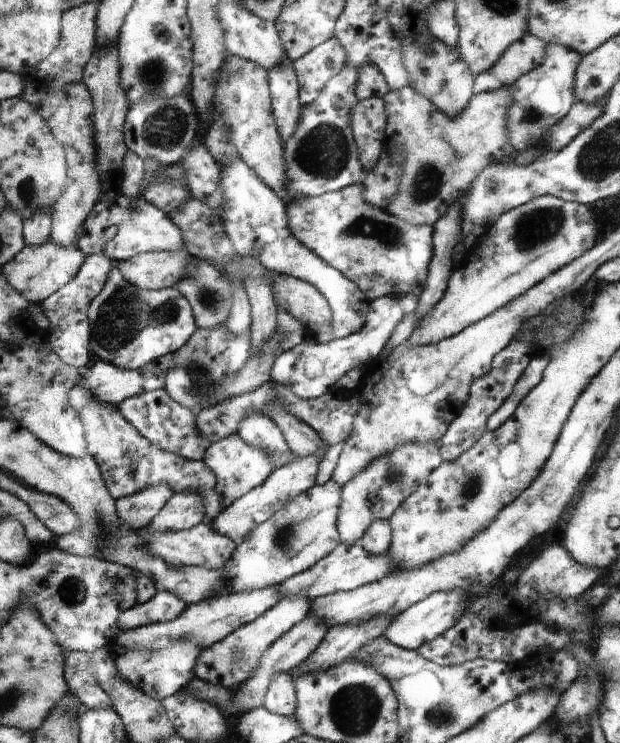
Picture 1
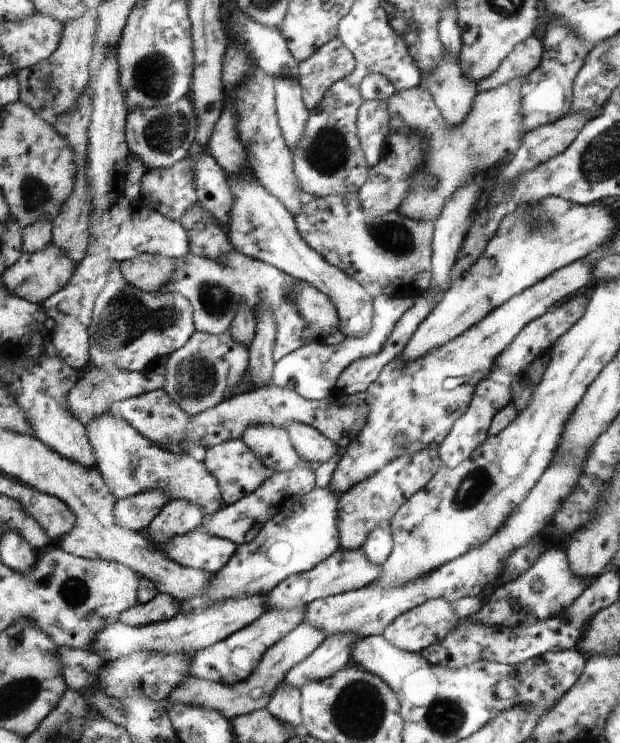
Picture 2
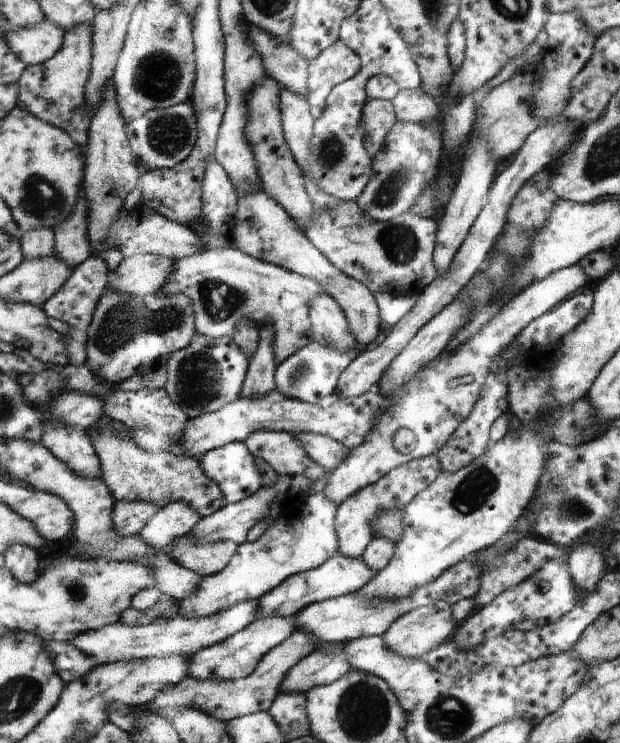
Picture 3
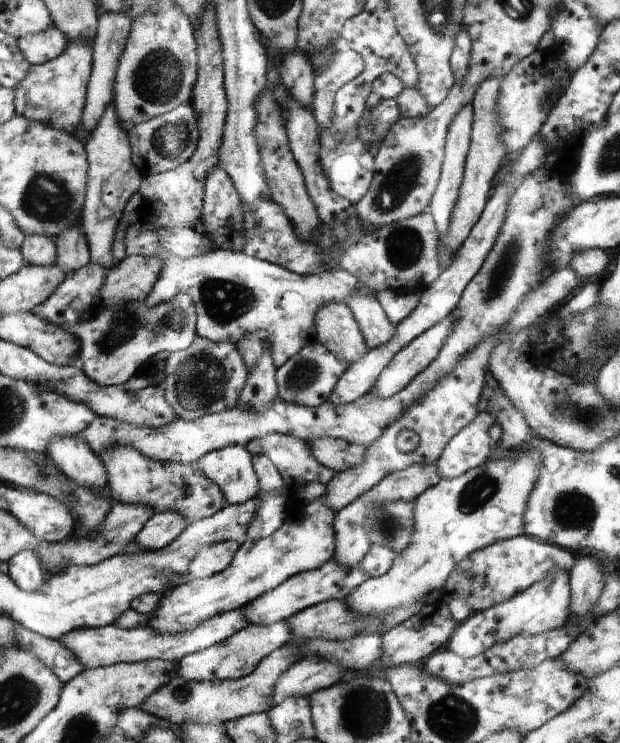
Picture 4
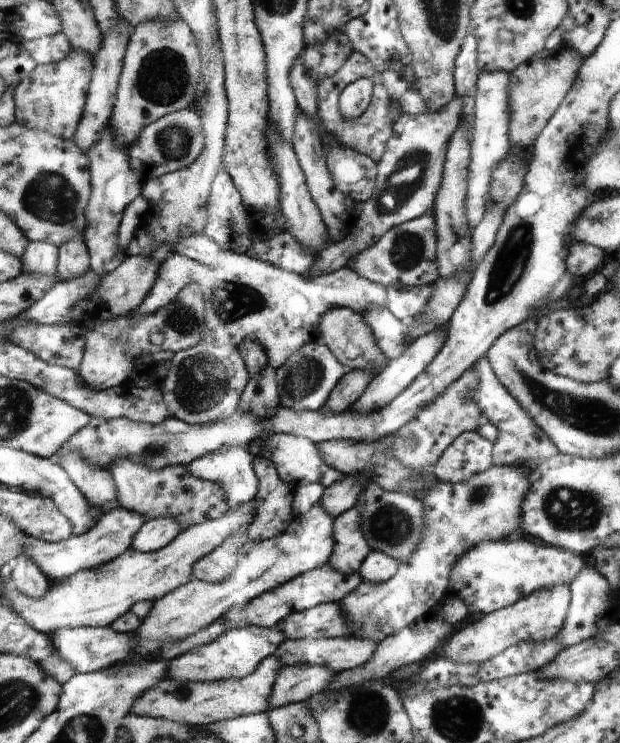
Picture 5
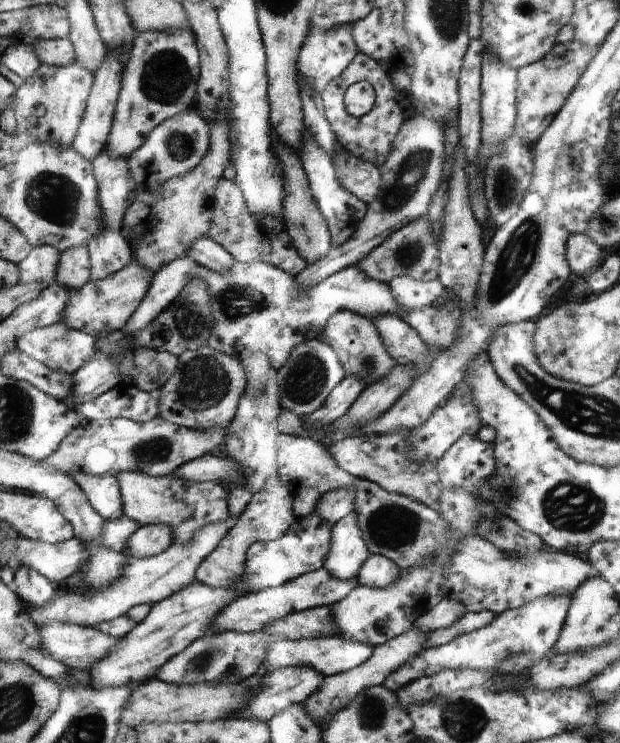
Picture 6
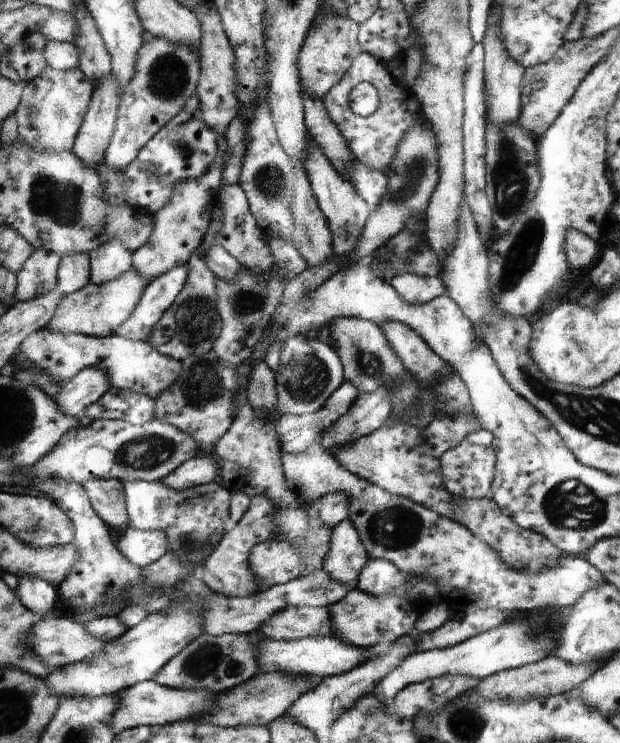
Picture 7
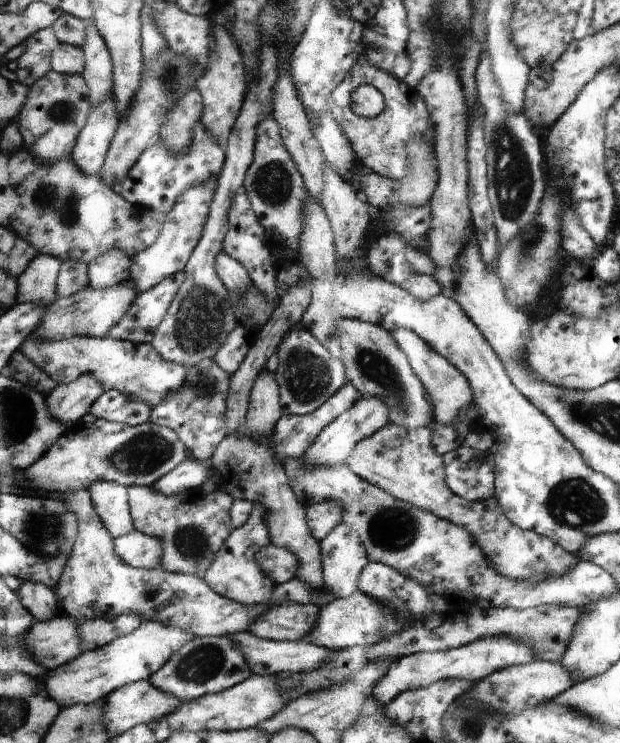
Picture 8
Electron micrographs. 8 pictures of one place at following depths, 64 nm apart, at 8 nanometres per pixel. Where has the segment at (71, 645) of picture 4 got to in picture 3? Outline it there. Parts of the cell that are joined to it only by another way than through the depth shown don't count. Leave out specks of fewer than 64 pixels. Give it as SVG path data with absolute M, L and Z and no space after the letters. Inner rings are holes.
M248 601L235 604L222 612L212 616L189 618L176 617L169 623L162 625L150 623L147 625L126 625L120 620L117 623L88 631L86 634L78 635L71 643L80 652L95 660L96 665L113 662L128 662L134 659L147 659L148 657L191 657L197 651L212 647L236 635L238 631L249 626L256 620L258 601Z

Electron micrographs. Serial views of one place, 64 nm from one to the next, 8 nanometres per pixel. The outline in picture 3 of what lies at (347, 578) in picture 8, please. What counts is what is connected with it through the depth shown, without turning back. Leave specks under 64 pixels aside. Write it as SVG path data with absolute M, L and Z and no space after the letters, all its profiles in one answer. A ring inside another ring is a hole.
M436 455L412 459L409 463L401 464L387 472L377 483L363 488L356 495L346 499L337 508L336 529L339 542L337 552L350 559L360 558L368 544L372 542L372 528L376 518L380 518L380 514L384 514L386 511L405 507L416 498L418 492L424 491L440 474L442 474L441 464Z

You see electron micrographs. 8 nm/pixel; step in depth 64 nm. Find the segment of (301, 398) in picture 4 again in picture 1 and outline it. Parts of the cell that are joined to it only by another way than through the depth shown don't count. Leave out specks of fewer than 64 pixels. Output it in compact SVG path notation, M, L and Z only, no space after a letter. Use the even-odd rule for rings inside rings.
M414 295L383 296L374 299L370 303L369 316L361 331L327 343L307 337L306 340L274 359L274 366L270 370L272 380L279 385L288 385L300 398L317 399L332 386L337 386L342 375L346 375L353 368L376 360L385 350L396 328L417 308L418 301L418 297Z

